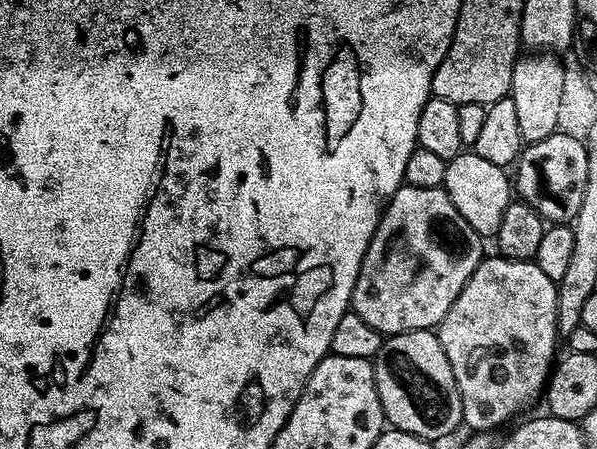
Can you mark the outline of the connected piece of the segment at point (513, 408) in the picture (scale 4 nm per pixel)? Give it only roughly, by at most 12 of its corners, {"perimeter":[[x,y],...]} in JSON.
{"perimeter":[[487,256],[436,326],[470,431],[543,396],[558,287]]}

